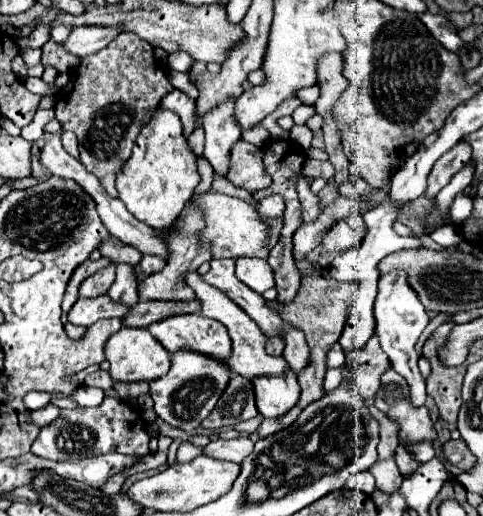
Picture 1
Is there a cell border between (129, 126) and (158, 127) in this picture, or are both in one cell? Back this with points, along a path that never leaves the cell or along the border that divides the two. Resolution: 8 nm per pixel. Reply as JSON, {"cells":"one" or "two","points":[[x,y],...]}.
{"cells":"two","points":[[119,197],[119,191],[116,187],[116,175],[131,157],[135,140],[141,128],[150,120],[152,111],[160,105]]}

